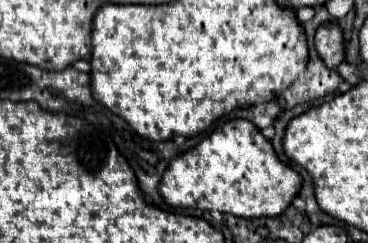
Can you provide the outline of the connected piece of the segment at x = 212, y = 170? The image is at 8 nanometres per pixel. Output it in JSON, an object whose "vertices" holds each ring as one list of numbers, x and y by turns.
{"vertices":[[227,120,205,140,171,160,159,182,159,194,171,208,199,208,239,218,279,216,297,196,301,176,285,166,269,140,249,120]]}

